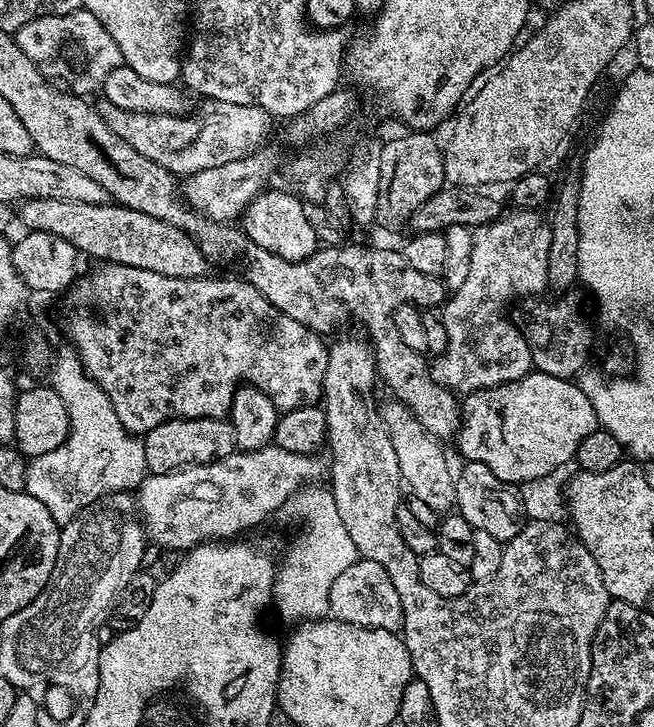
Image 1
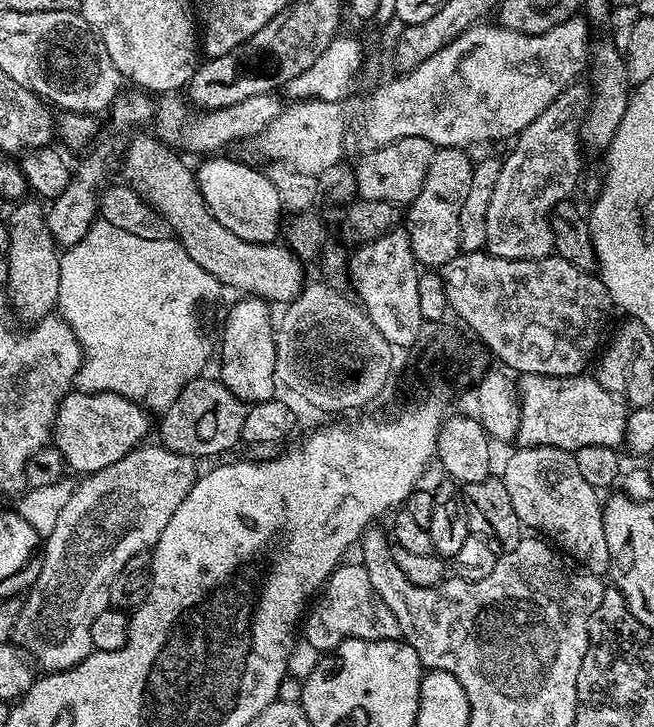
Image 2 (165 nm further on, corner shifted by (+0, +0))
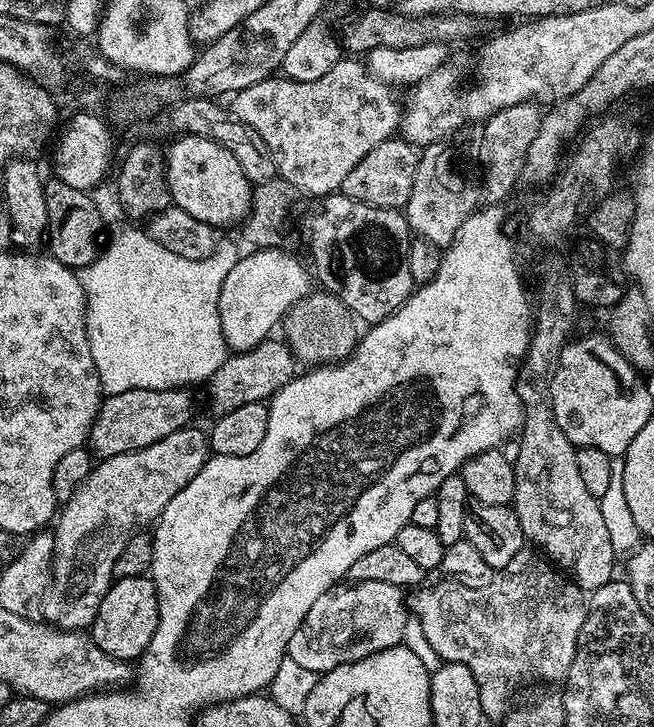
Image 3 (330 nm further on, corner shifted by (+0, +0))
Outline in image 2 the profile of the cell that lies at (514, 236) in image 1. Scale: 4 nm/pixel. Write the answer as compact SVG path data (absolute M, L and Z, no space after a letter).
M573 82L564 92L558 94L553 104L521 132L517 143L508 157L503 157L498 174L498 182L490 194L490 210L486 210L486 251L491 256L501 256L511 260L537 260L553 255L554 234L549 220L552 208L561 198L571 197L576 188L576 179L580 176L580 156L582 145L578 135L578 125L584 115L585 105L590 100L590 88L587 83Z

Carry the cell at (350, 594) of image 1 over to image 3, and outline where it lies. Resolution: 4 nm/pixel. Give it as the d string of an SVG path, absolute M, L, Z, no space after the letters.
M390 582L345 583L322 594L322 598L310 606L306 618L302 618L302 626L298 626L294 638L290 638L287 659L317 674L358 662L370 654L397 647L409 615L405 589L390 586Z

